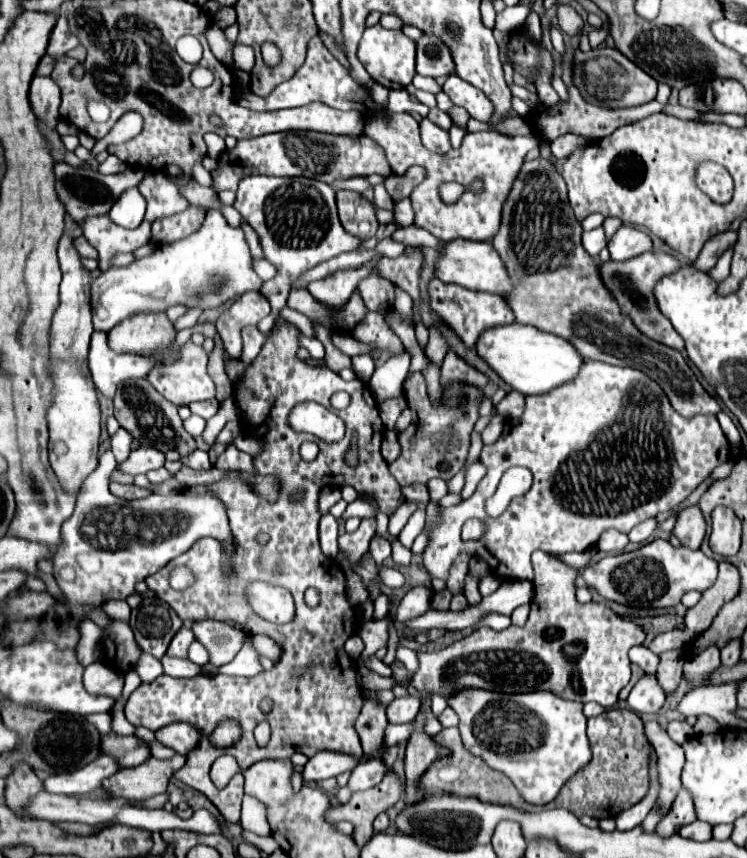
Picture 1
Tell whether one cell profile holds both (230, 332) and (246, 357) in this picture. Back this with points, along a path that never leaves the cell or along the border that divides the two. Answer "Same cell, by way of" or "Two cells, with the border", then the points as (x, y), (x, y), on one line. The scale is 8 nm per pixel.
Two cells, with the border (237, 359), (240, 358), (241, 352), (243, 351), (243, 339), (241, 336), (241, 330), (247, 326), (257, 326)

